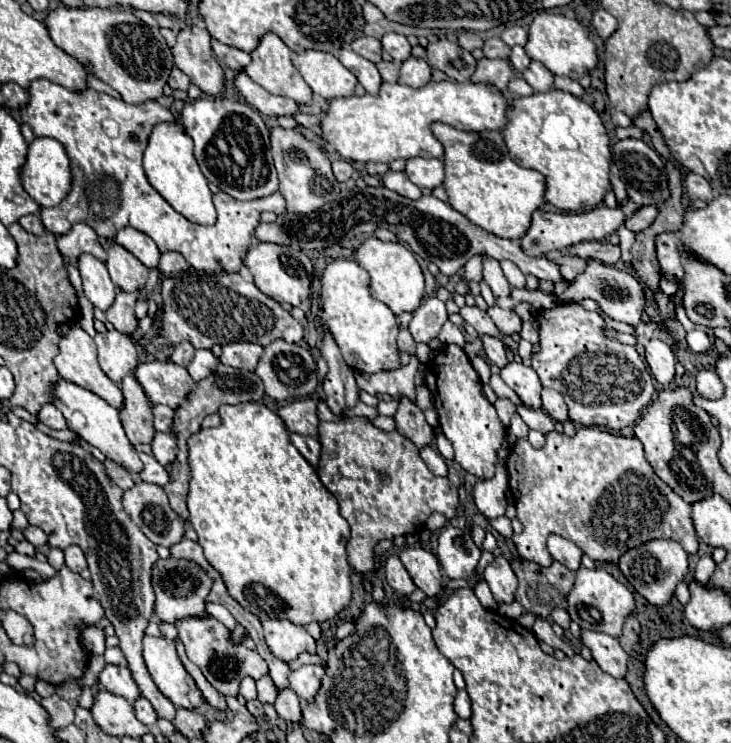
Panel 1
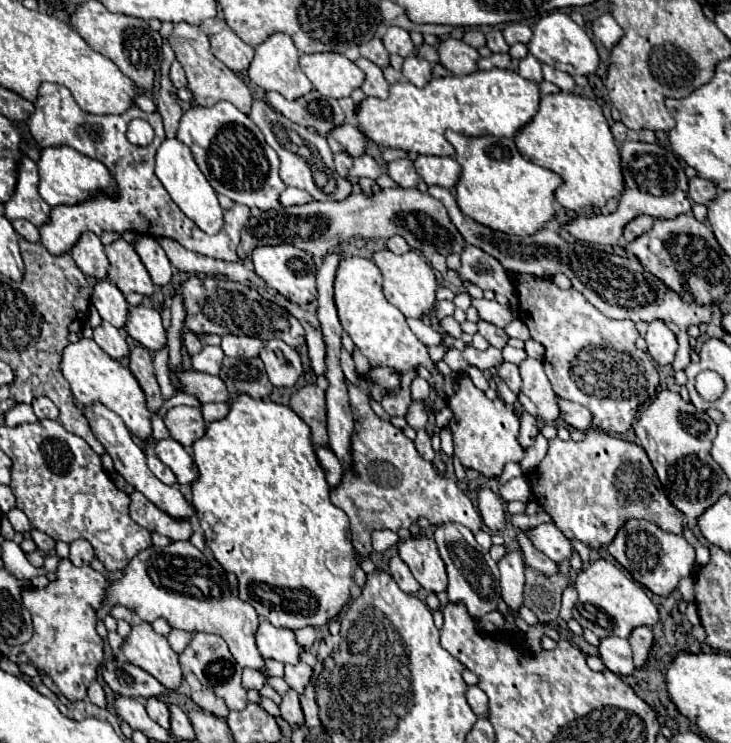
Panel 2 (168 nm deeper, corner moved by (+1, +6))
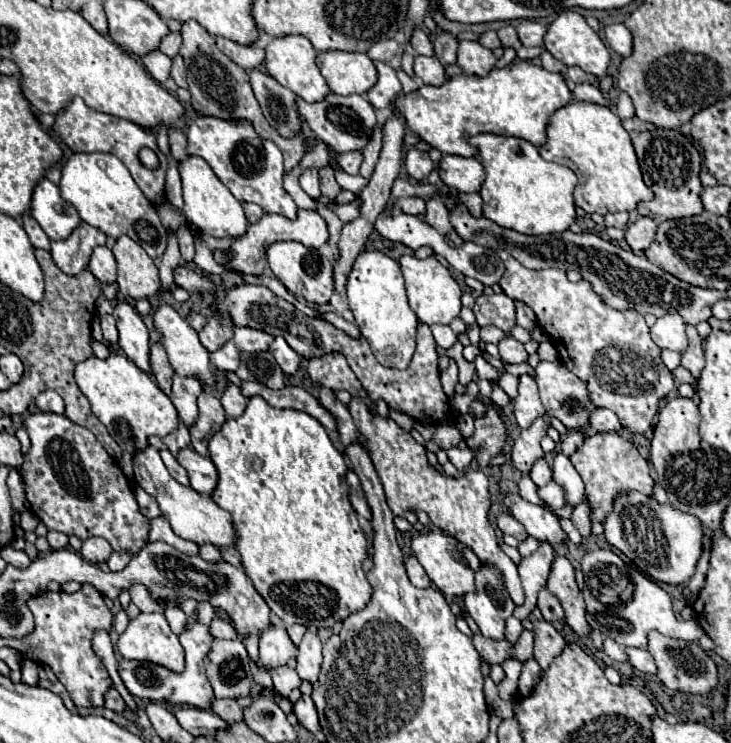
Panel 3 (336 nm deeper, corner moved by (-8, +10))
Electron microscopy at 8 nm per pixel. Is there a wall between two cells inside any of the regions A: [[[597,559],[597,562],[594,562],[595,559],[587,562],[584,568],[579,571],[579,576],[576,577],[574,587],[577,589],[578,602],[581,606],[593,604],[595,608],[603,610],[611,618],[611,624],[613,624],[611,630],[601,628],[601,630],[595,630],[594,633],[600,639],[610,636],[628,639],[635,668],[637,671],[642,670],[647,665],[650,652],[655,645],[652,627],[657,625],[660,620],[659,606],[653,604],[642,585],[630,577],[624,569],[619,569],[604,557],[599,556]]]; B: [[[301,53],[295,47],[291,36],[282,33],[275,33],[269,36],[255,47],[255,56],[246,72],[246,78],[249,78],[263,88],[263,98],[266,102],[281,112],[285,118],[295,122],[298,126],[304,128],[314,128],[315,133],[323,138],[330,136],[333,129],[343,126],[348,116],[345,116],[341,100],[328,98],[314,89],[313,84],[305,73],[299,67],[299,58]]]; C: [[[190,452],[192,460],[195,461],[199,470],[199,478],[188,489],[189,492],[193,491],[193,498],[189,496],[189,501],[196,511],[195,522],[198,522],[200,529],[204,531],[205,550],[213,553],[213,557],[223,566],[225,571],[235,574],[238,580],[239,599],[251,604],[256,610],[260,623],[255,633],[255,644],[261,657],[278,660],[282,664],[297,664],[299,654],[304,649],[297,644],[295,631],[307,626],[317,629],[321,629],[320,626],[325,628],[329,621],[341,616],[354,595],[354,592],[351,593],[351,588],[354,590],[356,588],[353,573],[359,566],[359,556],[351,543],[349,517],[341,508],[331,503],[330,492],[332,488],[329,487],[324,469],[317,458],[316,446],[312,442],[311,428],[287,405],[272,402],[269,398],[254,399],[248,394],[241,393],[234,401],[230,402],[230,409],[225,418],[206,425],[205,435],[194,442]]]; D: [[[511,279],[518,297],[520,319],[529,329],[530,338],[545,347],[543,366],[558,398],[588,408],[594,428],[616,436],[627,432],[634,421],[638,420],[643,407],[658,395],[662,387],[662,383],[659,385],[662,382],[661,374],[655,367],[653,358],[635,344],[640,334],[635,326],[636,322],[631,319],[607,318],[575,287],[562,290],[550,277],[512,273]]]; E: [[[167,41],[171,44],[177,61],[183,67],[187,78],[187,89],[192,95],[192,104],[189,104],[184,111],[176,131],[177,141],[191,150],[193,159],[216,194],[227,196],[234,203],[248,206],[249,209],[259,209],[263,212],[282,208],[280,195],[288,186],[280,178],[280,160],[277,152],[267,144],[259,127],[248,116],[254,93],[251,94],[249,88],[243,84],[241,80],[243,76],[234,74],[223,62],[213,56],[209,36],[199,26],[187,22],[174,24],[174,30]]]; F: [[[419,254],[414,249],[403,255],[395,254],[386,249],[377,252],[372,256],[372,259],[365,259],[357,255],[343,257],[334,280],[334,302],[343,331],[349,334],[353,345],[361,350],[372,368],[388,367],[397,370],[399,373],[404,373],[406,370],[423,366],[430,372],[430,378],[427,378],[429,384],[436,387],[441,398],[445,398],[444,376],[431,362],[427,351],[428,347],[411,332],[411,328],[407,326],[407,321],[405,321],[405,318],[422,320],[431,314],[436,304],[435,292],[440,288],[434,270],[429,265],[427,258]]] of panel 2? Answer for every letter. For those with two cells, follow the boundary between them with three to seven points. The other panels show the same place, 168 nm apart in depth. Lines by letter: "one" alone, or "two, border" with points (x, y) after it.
A: two, border (651, 627), (638, 625), (628, 638)
B: two, border (313, 89), (292, 100), (289, 100), (278, 91), (271, 90), (264, 93)
C: two, border (260, 618), (265, 618), (276, 627), (285, 627), (294, 631)
D: one
E: two, border (192, 104), (210, 106), (215, 102), (225, 100), (230, 101), (247, 115)
F: two, border (372, 259), (374, 265), (382, 273), (384, 297), (406, 317)

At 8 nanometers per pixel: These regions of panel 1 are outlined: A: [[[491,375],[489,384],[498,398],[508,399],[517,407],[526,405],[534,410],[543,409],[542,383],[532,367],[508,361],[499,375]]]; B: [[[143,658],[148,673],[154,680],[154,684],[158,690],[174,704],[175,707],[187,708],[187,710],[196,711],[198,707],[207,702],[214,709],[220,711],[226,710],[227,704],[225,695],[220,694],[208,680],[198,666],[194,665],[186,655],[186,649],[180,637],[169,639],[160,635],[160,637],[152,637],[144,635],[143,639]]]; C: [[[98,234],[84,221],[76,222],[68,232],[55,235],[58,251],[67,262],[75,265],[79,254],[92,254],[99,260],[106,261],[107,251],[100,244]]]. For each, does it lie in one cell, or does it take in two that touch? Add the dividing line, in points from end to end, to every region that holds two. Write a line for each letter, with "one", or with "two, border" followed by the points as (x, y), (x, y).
A: two, border (499, 374), (501, 379), (518, 396), (523, 404)
B: two, border (173, 639), (172, 641), (181, 664), (205, 701)
C: one

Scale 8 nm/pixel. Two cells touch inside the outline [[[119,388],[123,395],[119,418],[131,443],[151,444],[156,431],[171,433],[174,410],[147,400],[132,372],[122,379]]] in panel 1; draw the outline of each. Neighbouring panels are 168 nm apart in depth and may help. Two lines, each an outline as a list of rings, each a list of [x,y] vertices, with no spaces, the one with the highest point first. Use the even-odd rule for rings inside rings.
[[[132,372],[122,379],[119,388],[123,395],[119,418],[128,440],[133,444],[151,444],[156,430],[150,400]]]
[[[151,403],[151,415],[156,431],[171,433],[171,421],[174,418],[174,410],[163,404]]]

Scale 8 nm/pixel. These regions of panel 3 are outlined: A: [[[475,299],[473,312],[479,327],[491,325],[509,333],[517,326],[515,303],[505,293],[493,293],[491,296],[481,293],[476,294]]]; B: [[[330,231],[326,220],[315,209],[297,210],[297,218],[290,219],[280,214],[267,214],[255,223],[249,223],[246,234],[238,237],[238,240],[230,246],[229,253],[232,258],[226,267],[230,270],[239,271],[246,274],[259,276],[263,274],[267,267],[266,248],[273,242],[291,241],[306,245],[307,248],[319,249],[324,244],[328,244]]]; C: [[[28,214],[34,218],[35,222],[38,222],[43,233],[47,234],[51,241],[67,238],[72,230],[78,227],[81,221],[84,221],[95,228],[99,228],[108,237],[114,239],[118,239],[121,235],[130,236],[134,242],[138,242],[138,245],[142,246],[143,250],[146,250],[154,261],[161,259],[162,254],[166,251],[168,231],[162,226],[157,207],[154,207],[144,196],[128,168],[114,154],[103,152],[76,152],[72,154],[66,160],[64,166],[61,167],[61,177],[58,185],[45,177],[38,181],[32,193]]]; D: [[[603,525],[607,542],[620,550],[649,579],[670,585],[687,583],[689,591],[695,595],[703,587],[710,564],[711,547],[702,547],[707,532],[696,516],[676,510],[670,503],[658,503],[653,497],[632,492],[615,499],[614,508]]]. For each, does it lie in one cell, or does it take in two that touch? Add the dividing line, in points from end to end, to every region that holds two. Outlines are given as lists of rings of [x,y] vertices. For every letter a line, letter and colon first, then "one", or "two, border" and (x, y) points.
A: one
B: one
C: two, border (58, 185), (59, 194), (72, 206), (81, 220)
D: two, border (703, 548), (697, 559), (694, 573), (688, 583)

